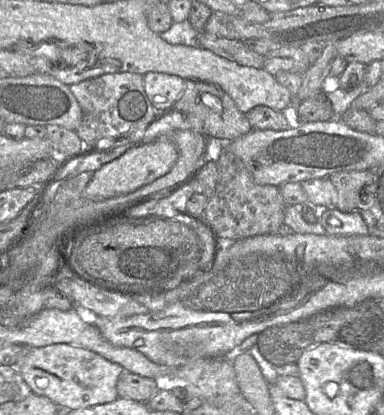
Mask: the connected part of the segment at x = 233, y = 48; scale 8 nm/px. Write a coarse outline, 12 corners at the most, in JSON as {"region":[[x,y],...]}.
{"region":[[200,32],[198,45],[242,66],[261,69],[264,56],[242,40]]}

